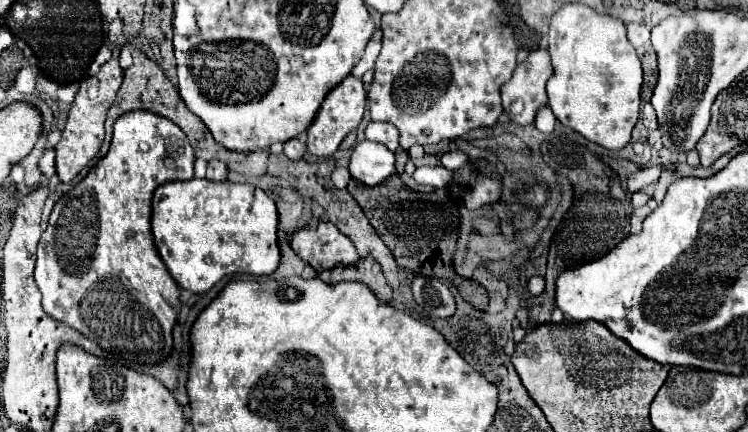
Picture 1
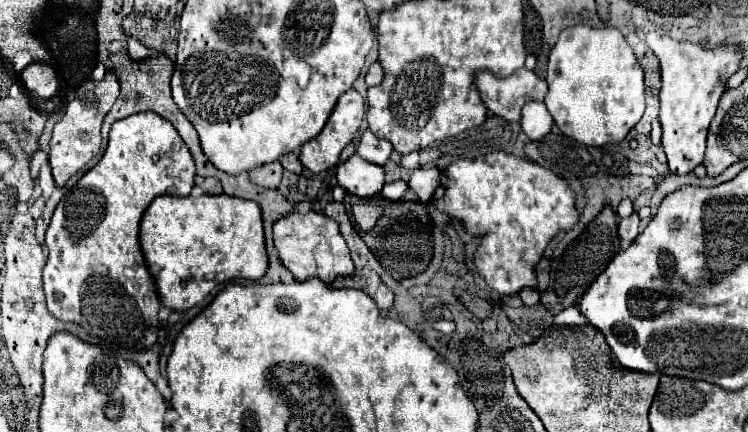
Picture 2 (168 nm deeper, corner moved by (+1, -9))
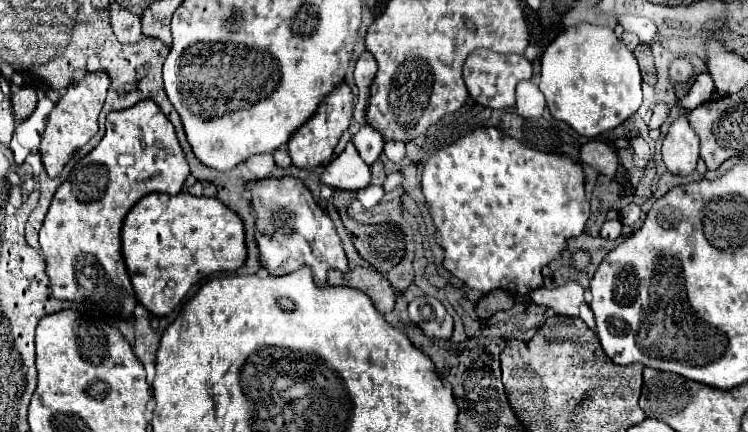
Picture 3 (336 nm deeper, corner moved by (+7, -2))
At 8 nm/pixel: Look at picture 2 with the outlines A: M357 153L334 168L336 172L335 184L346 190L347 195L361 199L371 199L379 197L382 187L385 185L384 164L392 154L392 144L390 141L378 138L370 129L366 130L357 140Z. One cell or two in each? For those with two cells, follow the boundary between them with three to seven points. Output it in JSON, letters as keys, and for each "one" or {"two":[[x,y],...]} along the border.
{"A":{"two":[[357,153],[368,161],[377,163],[382,167]]}}

